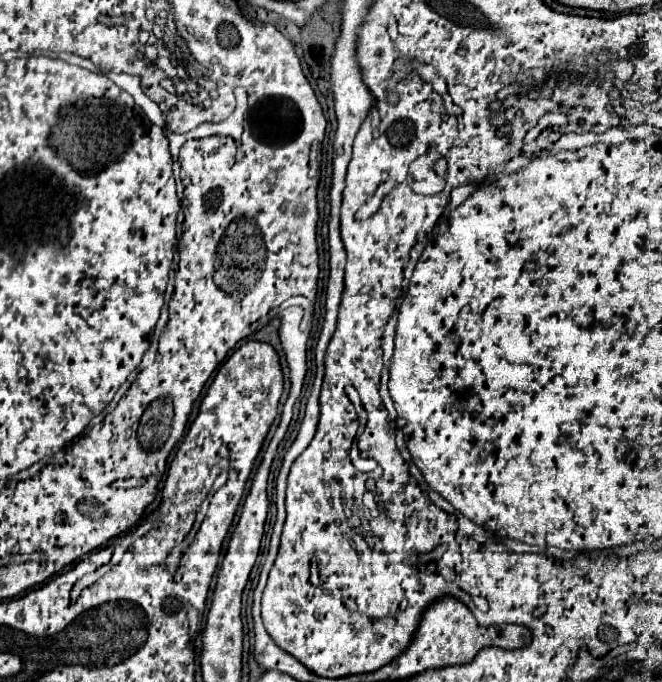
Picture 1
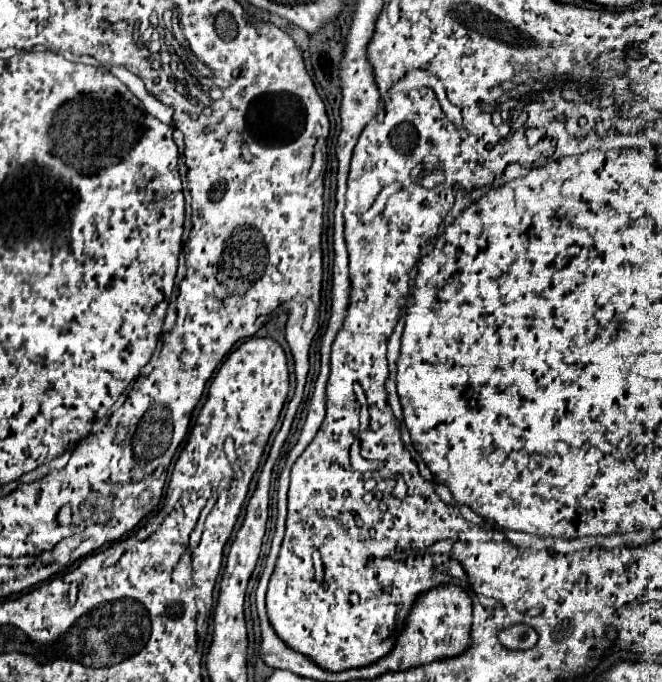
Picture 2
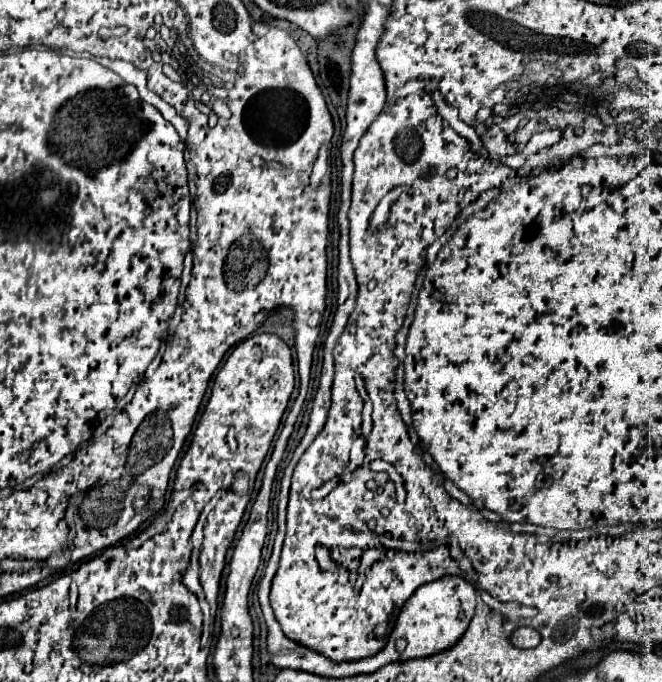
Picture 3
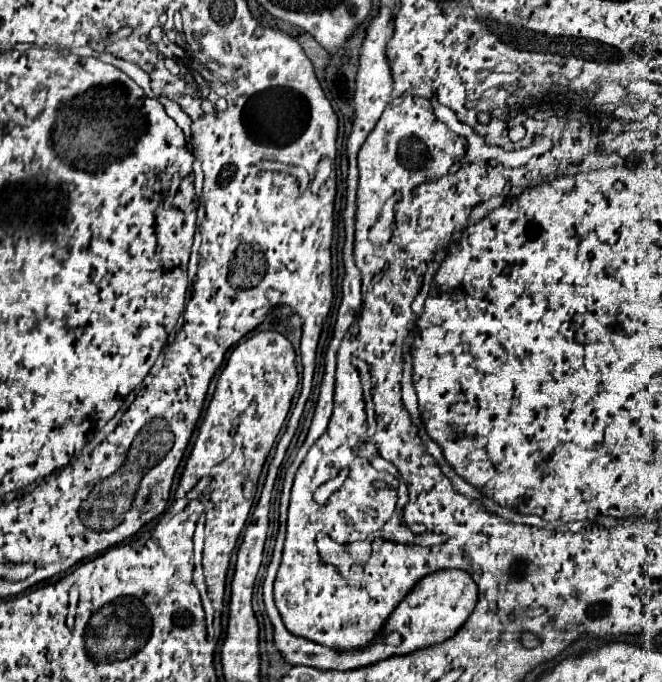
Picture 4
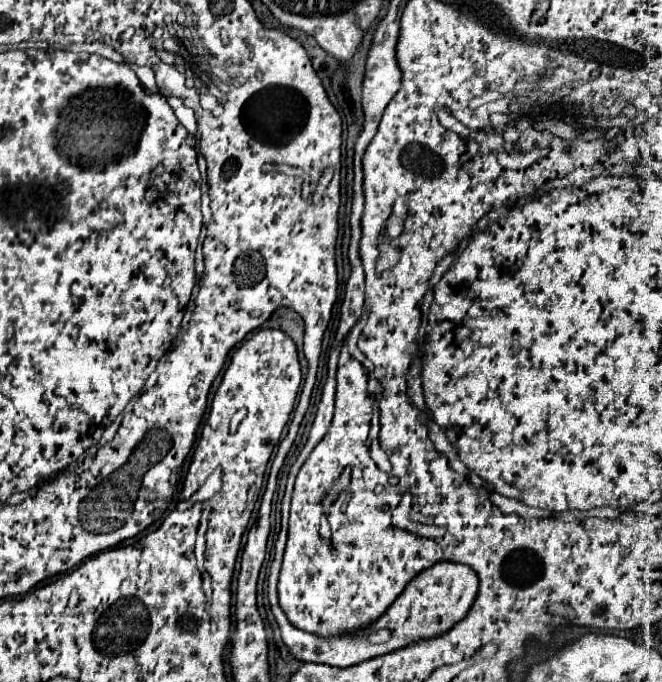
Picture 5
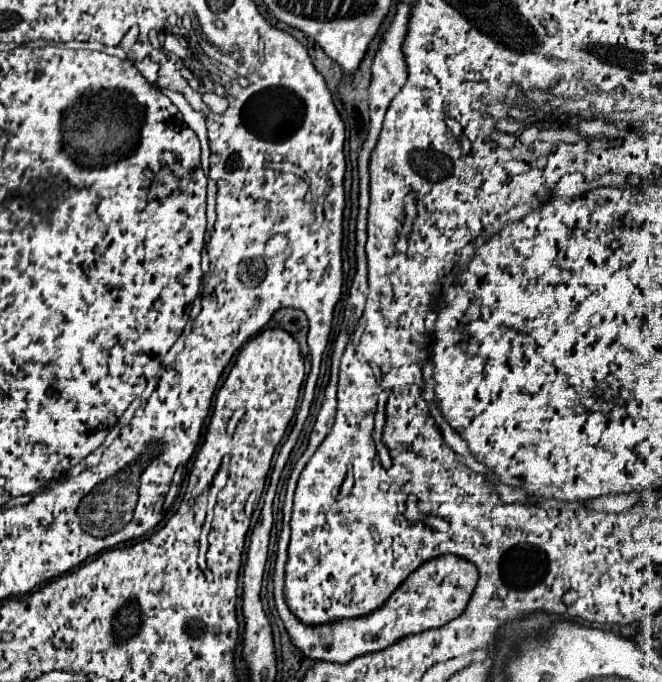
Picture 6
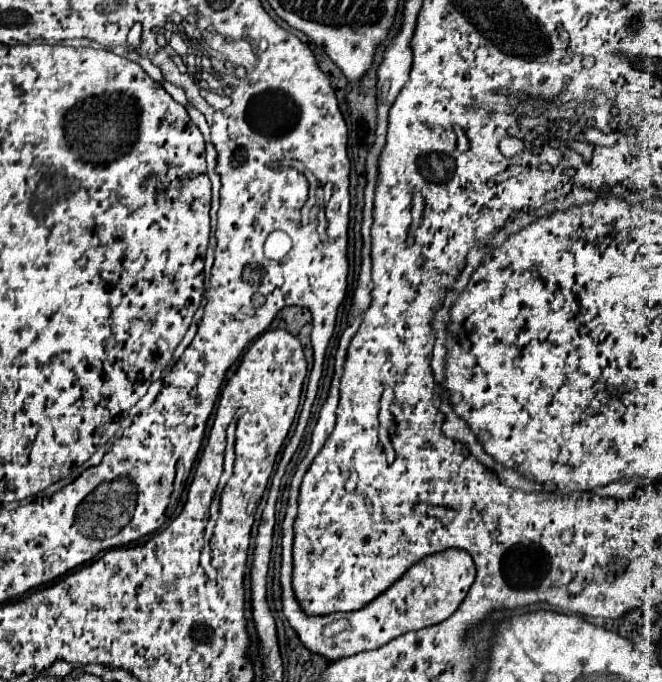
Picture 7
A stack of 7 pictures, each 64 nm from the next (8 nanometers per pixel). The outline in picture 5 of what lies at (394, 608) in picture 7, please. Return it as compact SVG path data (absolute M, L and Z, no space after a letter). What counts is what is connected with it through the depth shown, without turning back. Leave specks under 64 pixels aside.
M436 562L434 566L422 570L416 578L412 578L412 582L408 582L408 586L392 602L392 606L374 624L364 628L364 632L376 632L376 656L382 656L410 642L432 638L452 628L452 624L466 616L472 600L476 598L476 592L478 576L470 566Z

